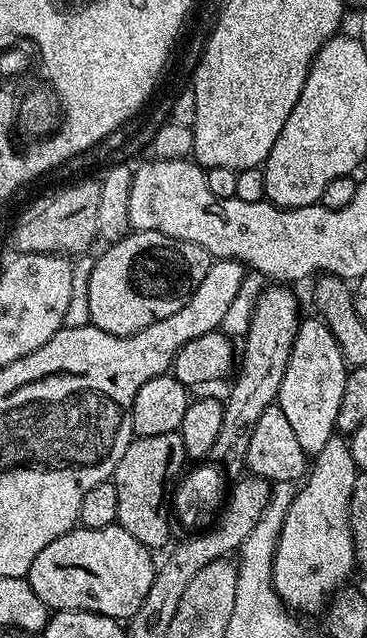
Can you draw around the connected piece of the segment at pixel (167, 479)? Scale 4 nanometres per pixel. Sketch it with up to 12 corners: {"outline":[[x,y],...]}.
{"outline":[[179,432],[133,436],[114,474],[116,520],[169,544]]}

